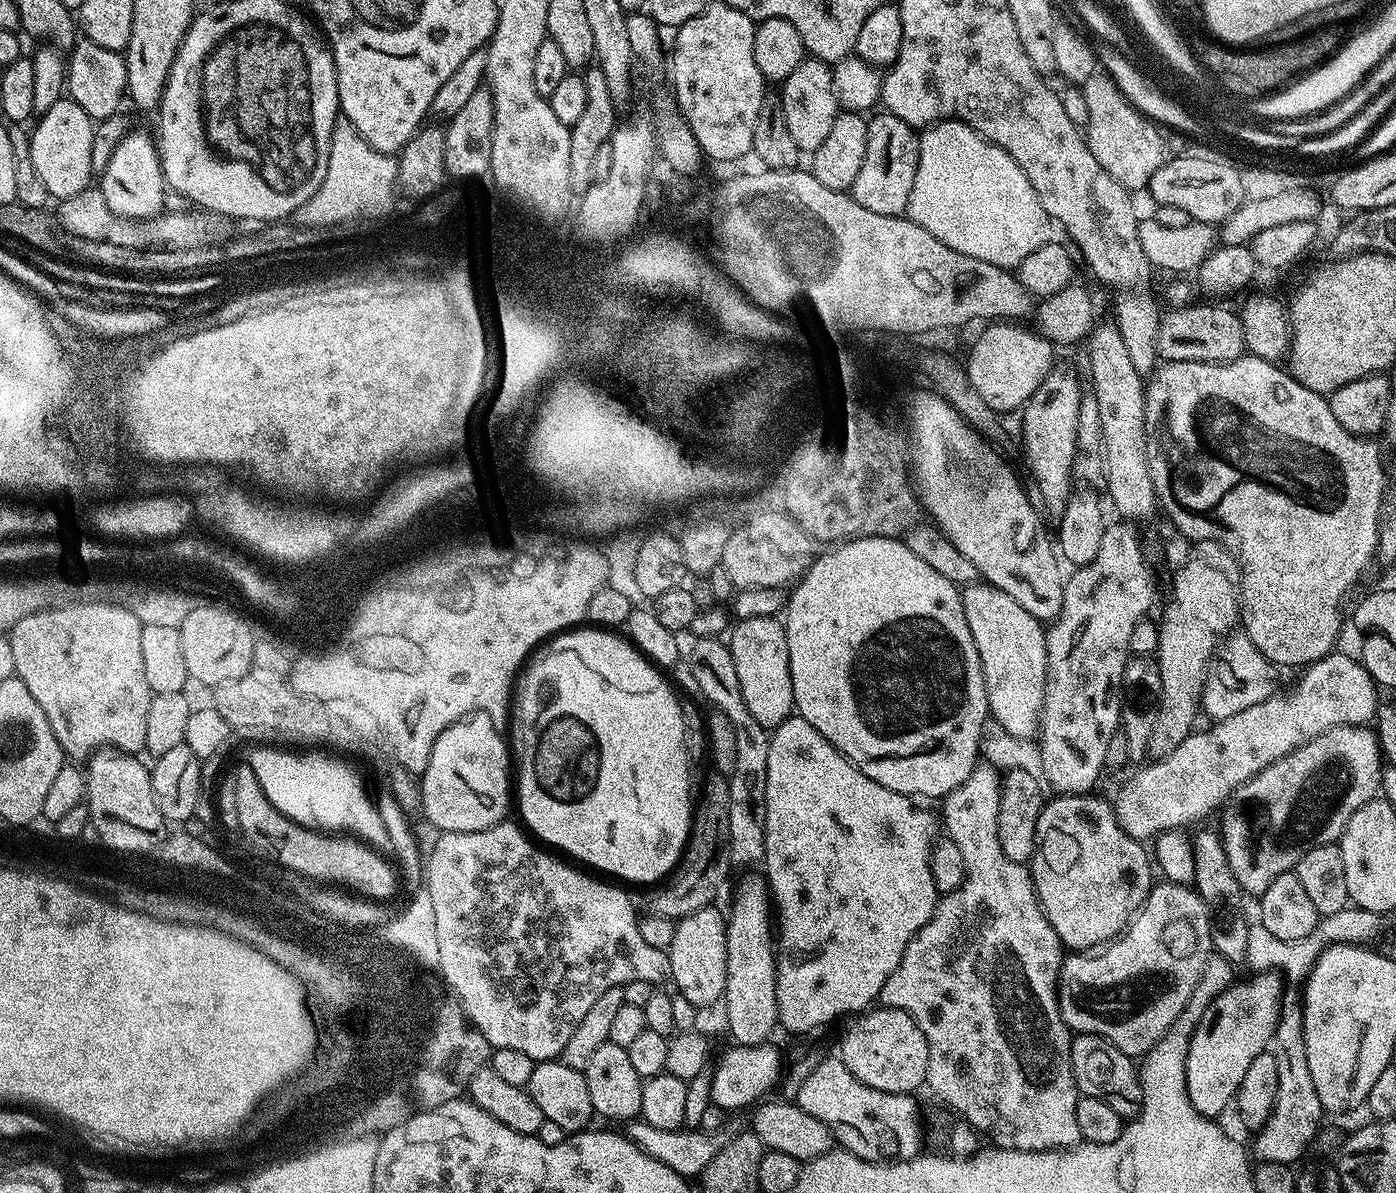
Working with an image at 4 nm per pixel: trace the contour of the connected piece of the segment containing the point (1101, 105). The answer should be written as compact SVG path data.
M1098 70L1082 85L1086 106L1090 110L1090 122L1086 129L1088 148L1098 158L1102 170L1129 190L1147 189L1154 170L1163 166L1166 159L1161 129L1140 112L1124 96L1122 90L1104 70Z

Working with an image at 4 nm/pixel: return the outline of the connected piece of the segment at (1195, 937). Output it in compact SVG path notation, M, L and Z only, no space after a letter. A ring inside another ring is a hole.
M1160 882L1149 892L1148 897L1144 899L1144 905L1136 911L1127 928L1115 940L1103 945L1099 950L1076 950L1065 955L1060 966L1060 974L1056 977L1056 1000L1060 1004L1060 1013L1069 1029L1076 1034L1081 1032L1098 1034L1109 1040L1114 1046L1118 1046L1118 1050L1122 1050L1133 1058L1140 1058L1148 1053L1166 1035L1168 1028L1178 1018L1178 1014L1182 1014L1190 994L1194 994L1194 986L1198 986L1198 978L1202 978L1202 970L1206 966L1208 957L1213 955L1214 923L1212 924L1211 918L1208 917L1208 911L1210 911L1208 901L1196 891L1195 887L1173 882Z

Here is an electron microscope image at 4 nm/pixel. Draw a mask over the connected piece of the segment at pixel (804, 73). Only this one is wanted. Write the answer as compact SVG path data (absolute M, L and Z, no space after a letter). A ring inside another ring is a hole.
M806 58L782 81L784 93L779 93L778 99L782 109L784 124L790 130L790 138L800 147L801 153L811 154L826 142L826 134L834 126L836 117L841 111L836 91L832 85L832 68L825 61Z

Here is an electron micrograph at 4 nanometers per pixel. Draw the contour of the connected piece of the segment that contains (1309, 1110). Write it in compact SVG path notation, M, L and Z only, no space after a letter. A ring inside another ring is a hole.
M1283 997L1280 1006L1280 1020L1272 1035L1270 1045L1272 1057L1278 1062L1278 1098L1274 1110L1263 1128L1255 1133L1256 1141L1250 1144L1250 1152L1259 1163L1282 1162L1295 1165L1296 1159L1307 1150L1316 1131L1320 1128L1320 1119L1326 1116L1318 1090L1314 1090L1314 1078L1310 1078L1310 1062L1306 1062L1306 1042L1304 1041L1304 1005L1301 997Z

